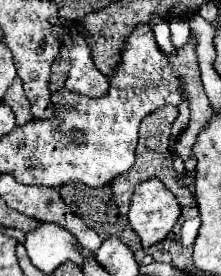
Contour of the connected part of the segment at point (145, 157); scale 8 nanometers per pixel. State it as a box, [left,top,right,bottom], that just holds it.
[112,106,196,216]

